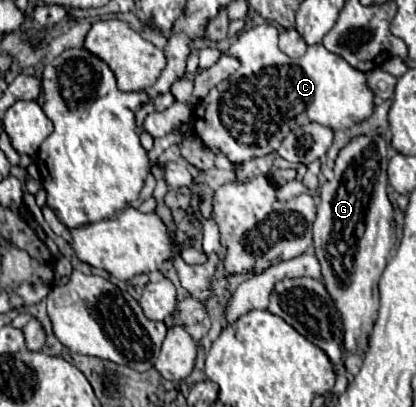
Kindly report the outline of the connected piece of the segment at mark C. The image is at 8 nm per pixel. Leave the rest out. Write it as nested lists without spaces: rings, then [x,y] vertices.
[[[269,22],[241,32],[225,52],[227,56],[237,58],[241,66],[225,82],[213,86],[207,98],[201,100],[193,110],[195,112],[195,116],[191,116],[193,134],[201,138],[205,146],[217,146],[217,150],[221,150],[231,162],[245,162],[249,158],[275,152],[285,136],[283,130],[287,130],[289,120],[299,120],[301,114],[305,114],[311,122],[329,126],[331,130],[347,130],[349,126],[369,118],[373,112],[375,96],[367,88],[363,72],[349,66],[339,54],[325,50],[323,44],[309,46],[299,60],[293,60],[279,50],[277,38],[279,32]]]

